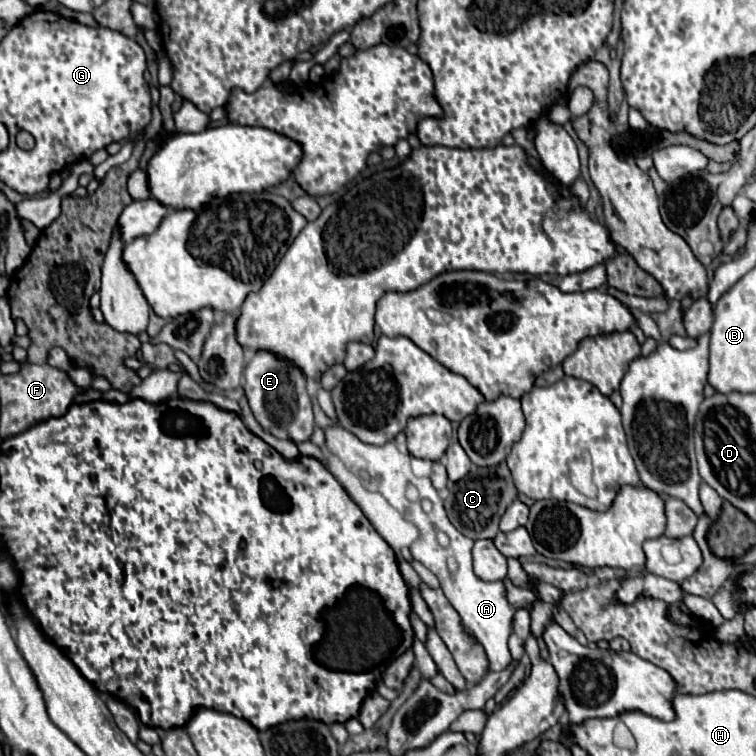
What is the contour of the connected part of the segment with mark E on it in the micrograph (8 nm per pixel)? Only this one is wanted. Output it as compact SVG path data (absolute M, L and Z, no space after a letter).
M257 350L245 368L243 390L257 422L277 438L305 442L313 432L313 408L307 394L307 376L289 360L275 356L269 350Z

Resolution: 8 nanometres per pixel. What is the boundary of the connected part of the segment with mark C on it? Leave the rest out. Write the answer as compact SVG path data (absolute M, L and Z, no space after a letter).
M505 462L497 466L471 466L471 472L459 482L449 482L449 496L445 500L445 510L451 524L467 538L495 538L499 532L499 520L507 506L517 498L517 488L513 484L511 472Z

